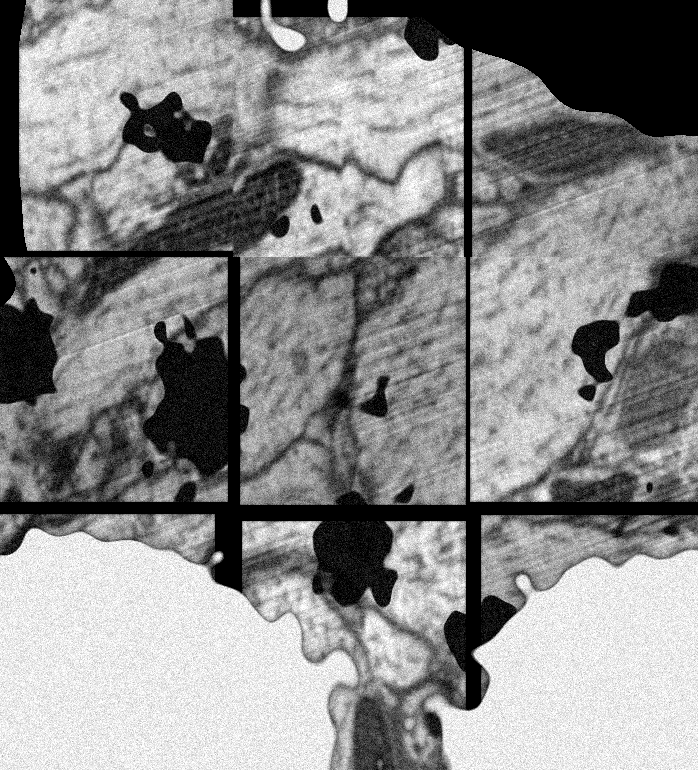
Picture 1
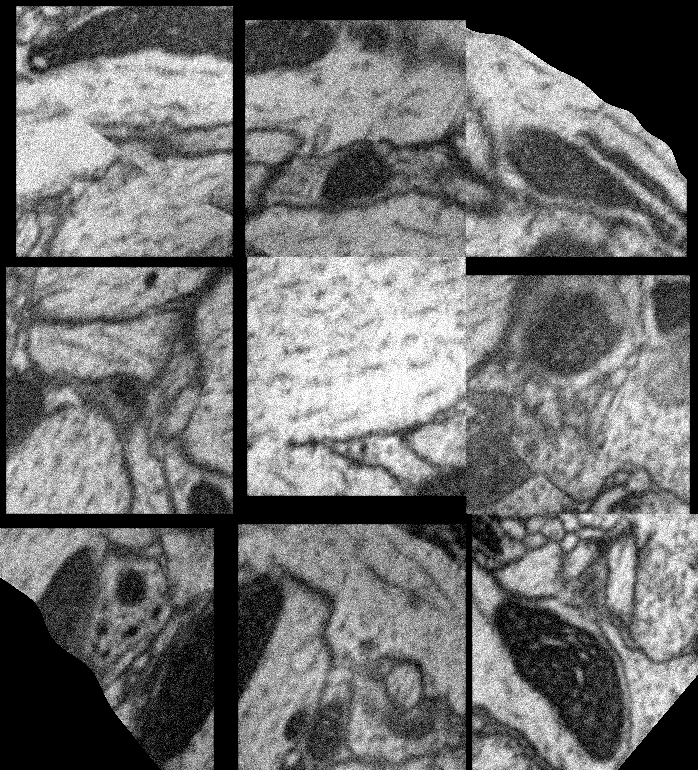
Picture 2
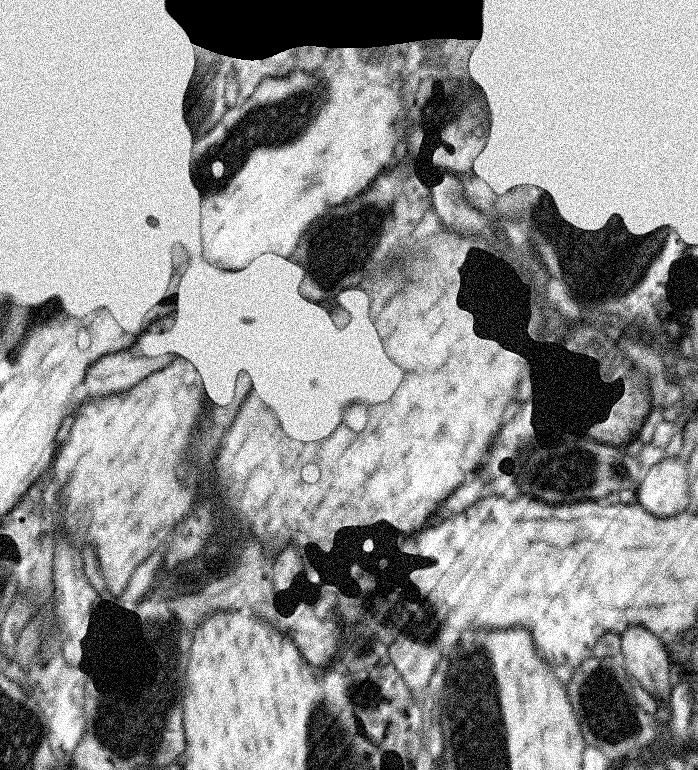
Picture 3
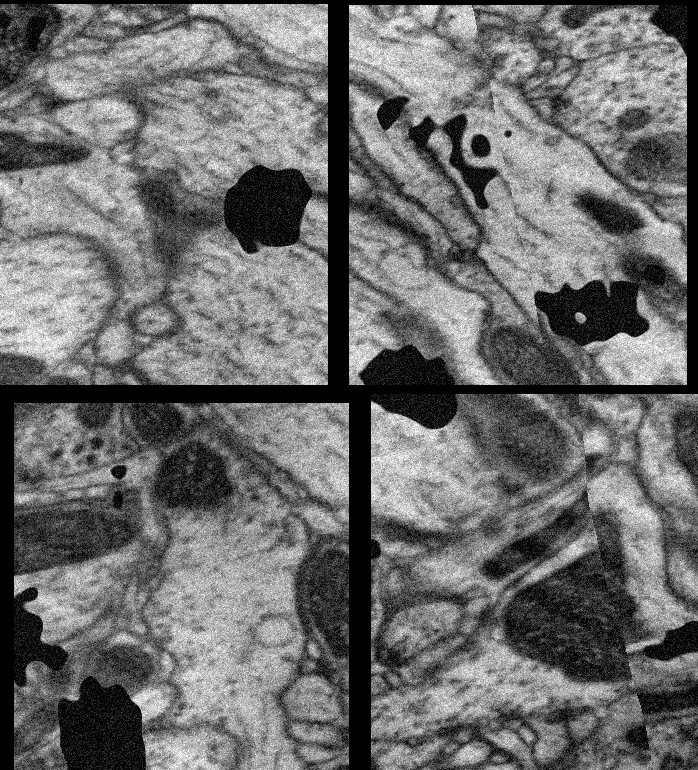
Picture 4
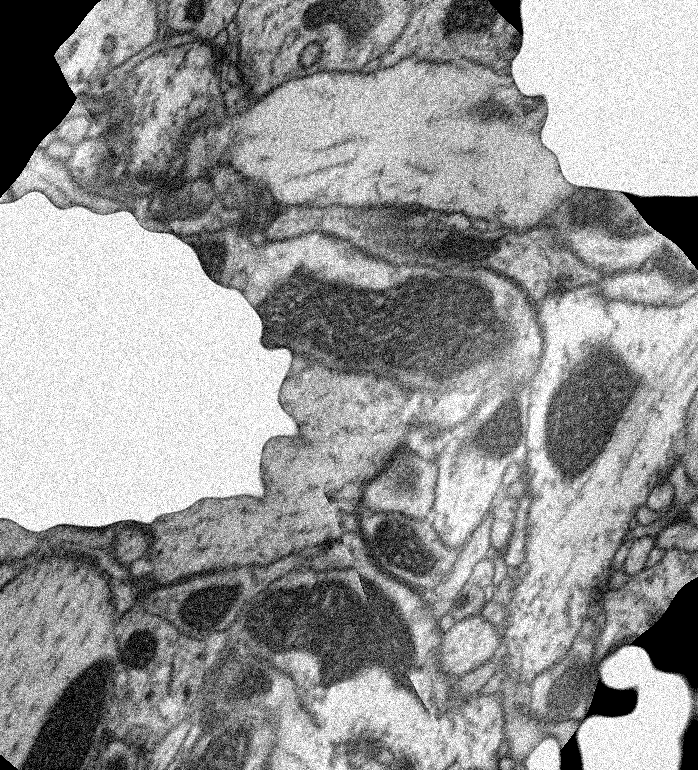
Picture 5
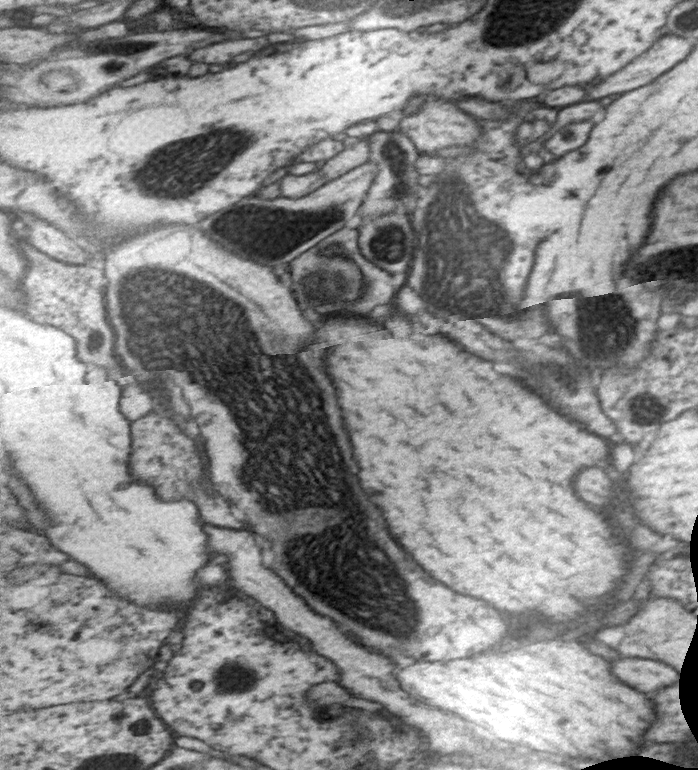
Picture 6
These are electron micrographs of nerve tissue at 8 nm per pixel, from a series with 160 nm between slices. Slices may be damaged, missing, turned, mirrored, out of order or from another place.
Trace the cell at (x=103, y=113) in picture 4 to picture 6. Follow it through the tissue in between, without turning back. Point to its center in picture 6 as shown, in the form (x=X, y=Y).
(x=647, y=676)

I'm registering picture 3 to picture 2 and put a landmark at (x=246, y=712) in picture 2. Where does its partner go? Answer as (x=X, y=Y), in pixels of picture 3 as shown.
(x=526, y=745)

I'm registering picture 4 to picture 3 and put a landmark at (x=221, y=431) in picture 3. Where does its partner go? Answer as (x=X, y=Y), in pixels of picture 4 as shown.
(x=321, y=248)

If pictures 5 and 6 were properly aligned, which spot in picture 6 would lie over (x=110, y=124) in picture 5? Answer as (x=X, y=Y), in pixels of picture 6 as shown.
(x=275, y=723)

